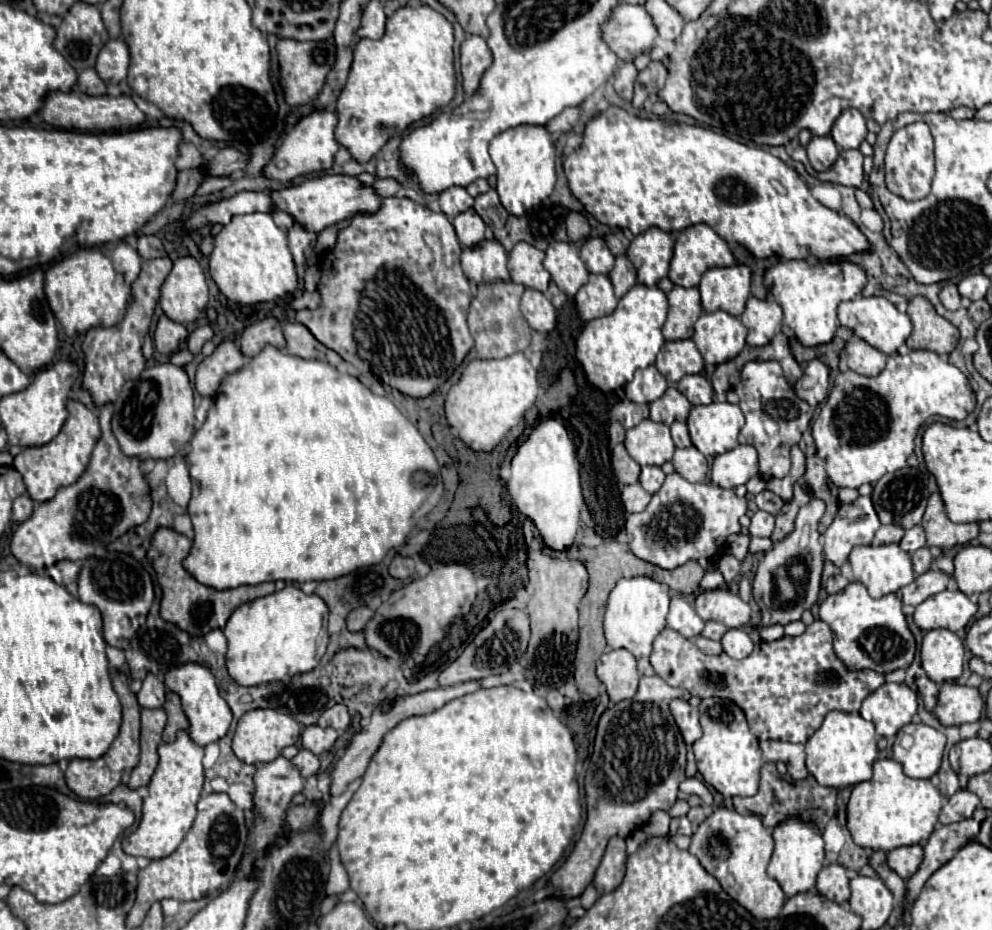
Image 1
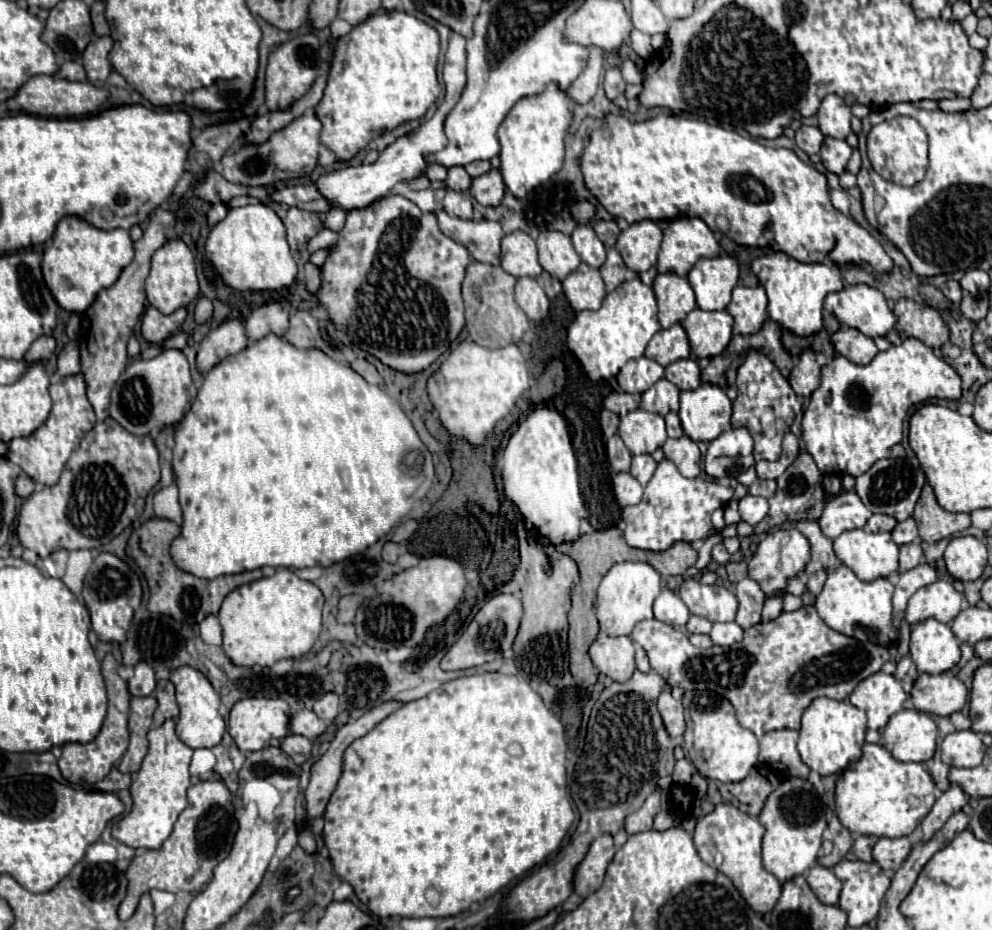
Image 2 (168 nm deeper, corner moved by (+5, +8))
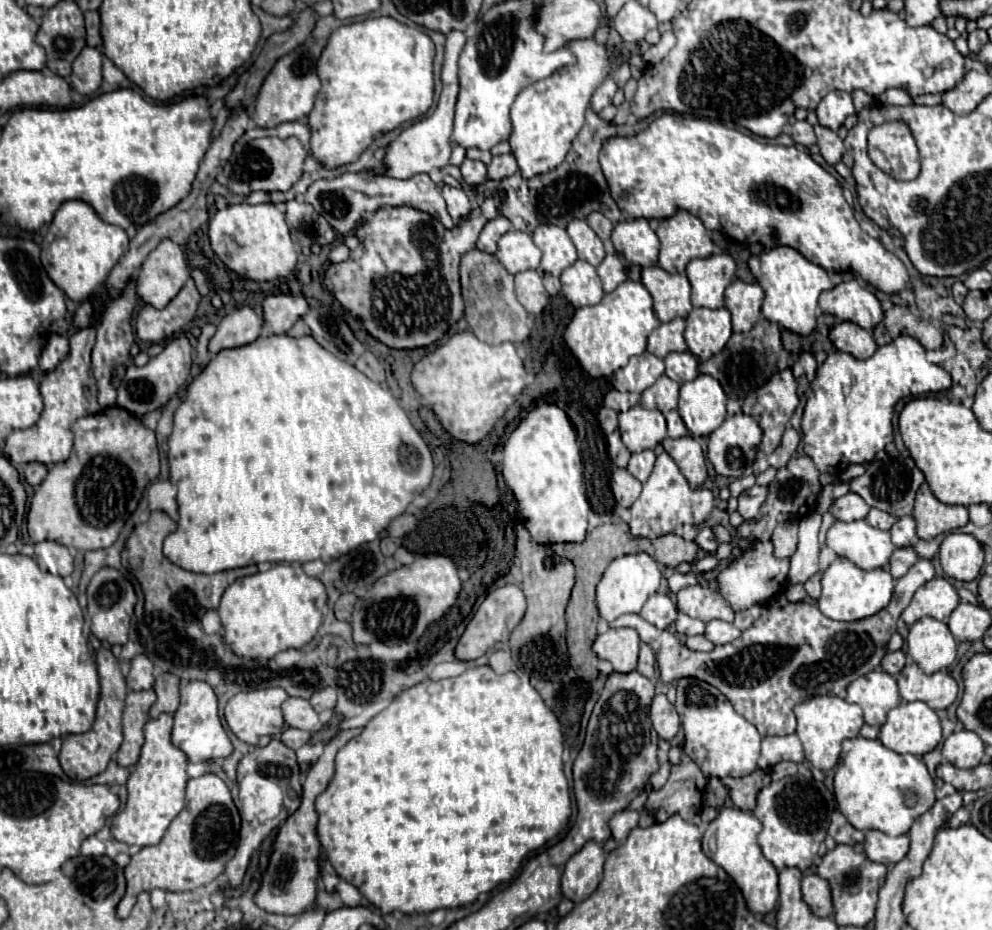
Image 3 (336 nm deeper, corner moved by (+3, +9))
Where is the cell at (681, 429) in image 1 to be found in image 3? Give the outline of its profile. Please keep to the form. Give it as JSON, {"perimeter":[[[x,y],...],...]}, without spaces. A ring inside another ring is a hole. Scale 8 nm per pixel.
{"perimeter":[[[677,410],[667,412],[665,418],[667,418],[667,434],[669,434],[671,438],[681,438],[681,436],[687,434],[687,428],[685,428],[681,416],[677,414]]]}

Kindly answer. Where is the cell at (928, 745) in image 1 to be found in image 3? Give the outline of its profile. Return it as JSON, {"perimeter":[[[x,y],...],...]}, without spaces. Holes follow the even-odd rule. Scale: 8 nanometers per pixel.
{"perimeter":[[[923,702],[895,706],[881,726],[881,742],[897,754],[923,756],[941,740],[939,716]]]}

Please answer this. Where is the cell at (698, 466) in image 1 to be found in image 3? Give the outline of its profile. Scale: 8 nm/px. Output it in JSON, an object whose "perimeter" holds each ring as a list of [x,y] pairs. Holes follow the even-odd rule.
{"perimeter":[[[683,436],[683,438],[665,438],[663,442],[665,452],[675,460],[675,464],[681,468],[683,476],[687,478],[687,482],[695,488],[701,486],[707,478],[707,462],[705,462],[705,454],[701,450],[701,444],[691,438],[691,436]]]}

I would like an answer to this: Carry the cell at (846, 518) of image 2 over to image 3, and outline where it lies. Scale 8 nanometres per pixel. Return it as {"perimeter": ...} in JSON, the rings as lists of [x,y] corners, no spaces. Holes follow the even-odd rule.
{"perimeter":[[[847,492],[845,496],[837,498],[831,508],[831,514],[835,516],[835,520],[841,520],[841,522],[863,520],[867,516],[867,512],[869,512],[869,506],[855,492]]]}

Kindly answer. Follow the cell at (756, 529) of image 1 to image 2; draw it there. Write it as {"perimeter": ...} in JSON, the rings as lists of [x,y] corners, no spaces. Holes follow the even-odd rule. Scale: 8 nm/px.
{"perimeter":[[[745,495],[741,501],[739,501],[739,513],[741,513],[741,519],[747,521],[749,525],[757,525],[759,521],[763,521],[763,517],[767,515],[769,511],[769,503],[765,497],[755,497],[755,495]]]}

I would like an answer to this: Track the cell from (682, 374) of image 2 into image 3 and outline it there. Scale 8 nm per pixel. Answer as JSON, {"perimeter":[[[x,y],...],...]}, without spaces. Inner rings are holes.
{"perimeter":[[[671,352],[665,358],[665,374],[679,384],[695,380],[699,376],[699,362],[691,352]]]}

